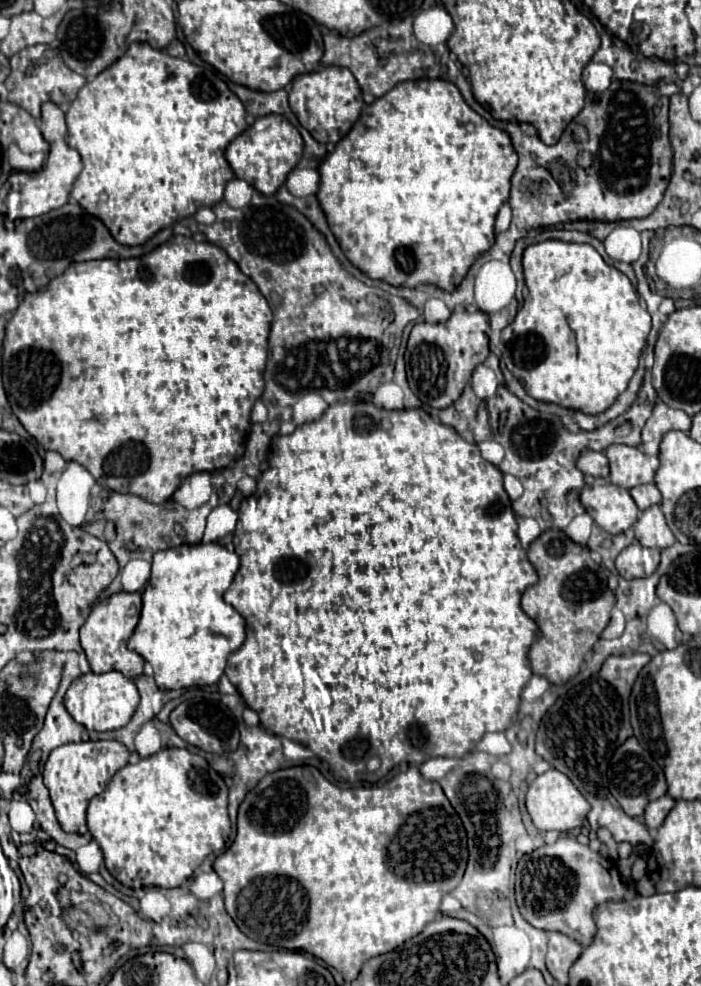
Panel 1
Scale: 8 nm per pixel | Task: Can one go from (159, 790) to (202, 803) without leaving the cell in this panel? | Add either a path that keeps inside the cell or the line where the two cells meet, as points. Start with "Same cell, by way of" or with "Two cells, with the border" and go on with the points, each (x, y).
Same cell, by way of (187, 811)

